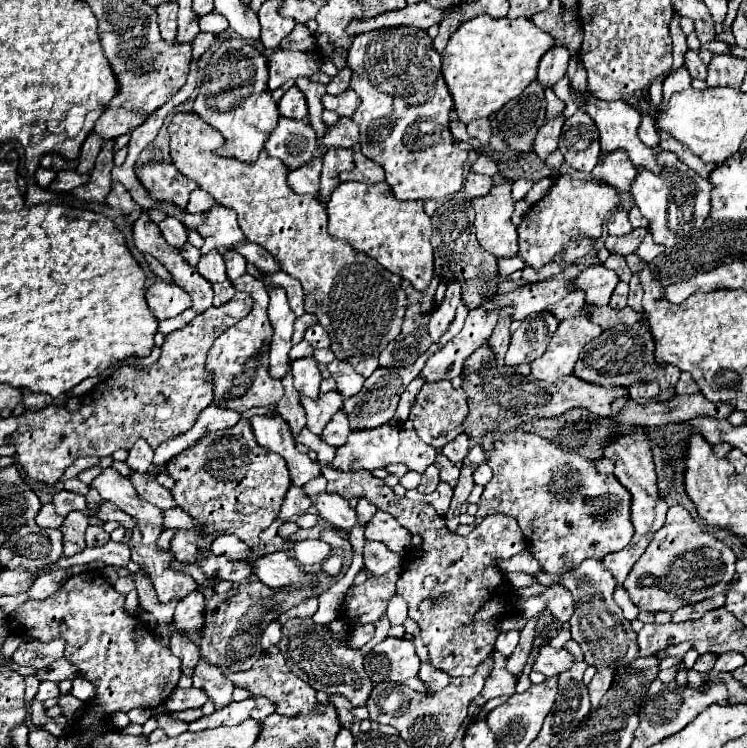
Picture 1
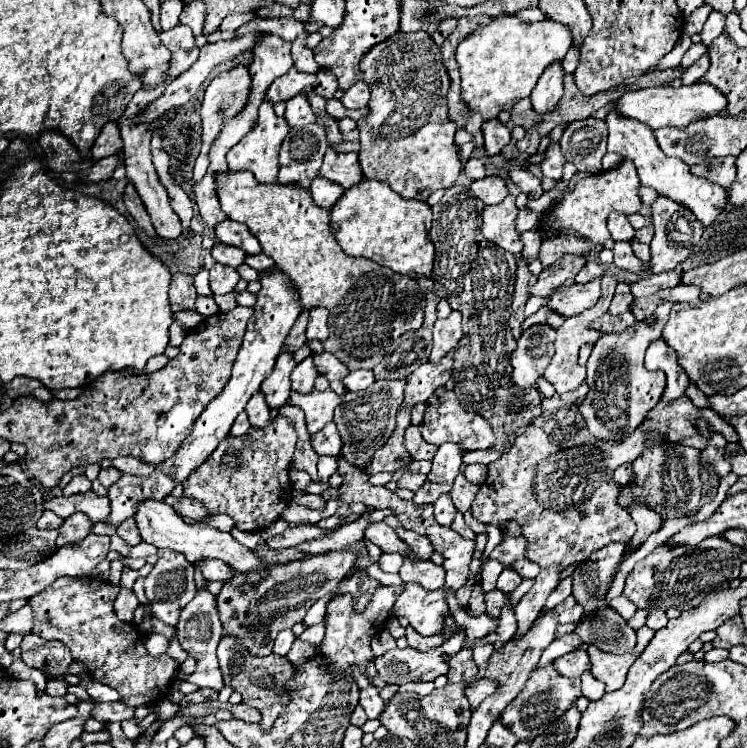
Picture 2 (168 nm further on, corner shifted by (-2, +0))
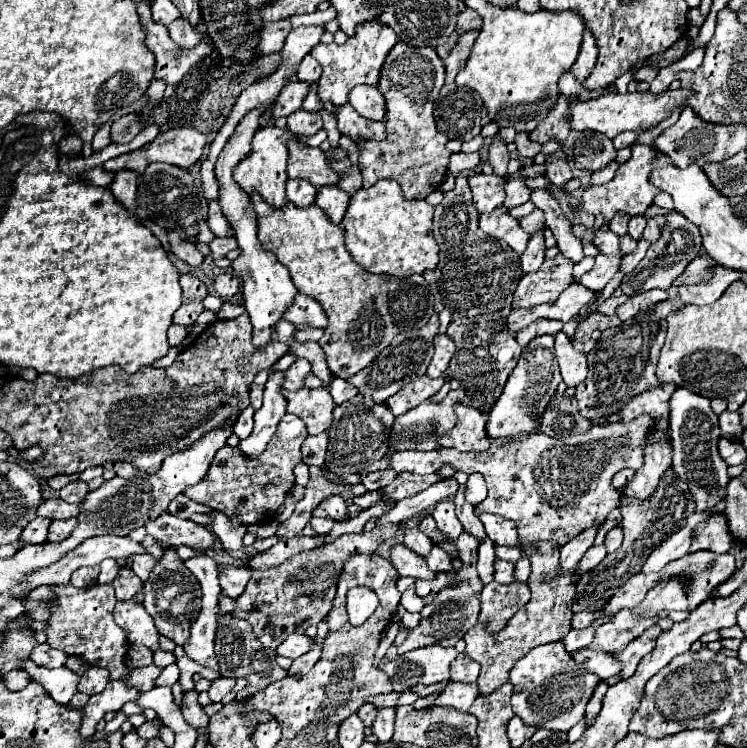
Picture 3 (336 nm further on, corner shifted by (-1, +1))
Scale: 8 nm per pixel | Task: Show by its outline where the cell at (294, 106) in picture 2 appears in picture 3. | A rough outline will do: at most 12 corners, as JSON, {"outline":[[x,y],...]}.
{"outline":[[294,111],[288,129],[294,135],[312,135],[322,129],[320,113]]}

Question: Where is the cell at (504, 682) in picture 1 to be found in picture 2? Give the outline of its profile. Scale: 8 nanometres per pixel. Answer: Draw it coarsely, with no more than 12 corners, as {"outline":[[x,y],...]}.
{"outline":[[479,680],[467,686],[471,710],[495,692],[493,680]]}

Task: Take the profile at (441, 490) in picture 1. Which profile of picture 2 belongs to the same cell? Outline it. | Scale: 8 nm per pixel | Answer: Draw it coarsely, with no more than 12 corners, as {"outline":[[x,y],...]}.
{"outline":[[449,494],[439,496],[435,520],[451,526],[457,510]]}

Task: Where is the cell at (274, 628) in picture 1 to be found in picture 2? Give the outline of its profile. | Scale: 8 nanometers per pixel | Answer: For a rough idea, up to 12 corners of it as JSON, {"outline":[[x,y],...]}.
{"outline":[[281,630],[273,652],[287,656],[295,640],[293,630]]}

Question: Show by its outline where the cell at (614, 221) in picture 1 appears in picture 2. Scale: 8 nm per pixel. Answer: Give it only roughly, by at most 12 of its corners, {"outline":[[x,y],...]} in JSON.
{"outline":[[613,212],[607,218],[613,240],[635,236],[627,216]]}

